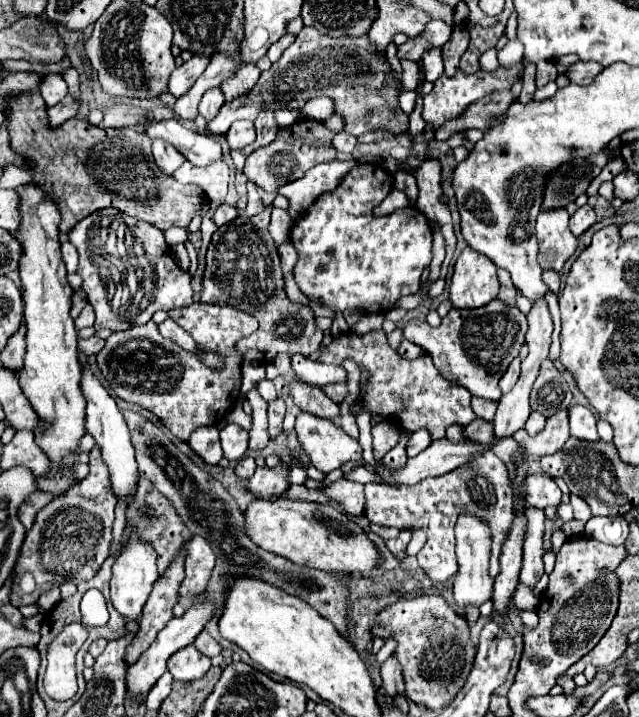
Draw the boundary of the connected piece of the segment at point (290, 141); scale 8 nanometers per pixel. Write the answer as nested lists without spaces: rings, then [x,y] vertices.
[[[300,119],[294,125],[288,127],[280,127],[276,133],[276,139],[270,145],[264,145],[260,149],[256,149],[248,159],[246,159],[246,167],[244,167],[244,175],[254,181],[260,189],[264,189],[266,193],[276,193],[278,187],[286,185],[288,181],[300,179],[304,177],[304,173],[318,165],[318,163],[326,163],[326,161],[334,161],[338,157],[338,151],[332,145],[334,139],[334,131],[328,129],[322,121],[314,121],[314,119]]]

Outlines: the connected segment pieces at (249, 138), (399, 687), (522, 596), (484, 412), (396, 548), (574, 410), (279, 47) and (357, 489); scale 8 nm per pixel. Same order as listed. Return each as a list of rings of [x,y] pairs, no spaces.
[[[236,121],[236,125],[232,125],[226,133],[226,141],[230,149],[244,149],[250,143],[254,143],[254,139],[256,139],[256,131],[252,121]]]
[[[388,657],[384,663],[382,663],[382,685],[386,689],[386,695],[396,699],[398,695],[406,695],[404,693],[404,677],[402,677],[402,671],[400,671],[400,665],[394,657]]]
[[[518,585],[516,593],[514,593],[514,605],[518,611],[536,611],[538,605],[538,597],[534,597],[534,593],[530,593],[530,589]]]
[[[472,397],[472,409],[482,419],[488,419],[488,421],[494,419],[496,407],[498,407],[498,401],[484,401],[482,397]]]
[[[402,531],[396,539],[390,539],[386,545],[392,553],[396,553],[398,557],[404,557],[404,551],[406,551],[408,543],[410,543],[410,535],[408,535],[408,531]]]
[[[572,405],[568,409],[568,417],[570,417],[570,435],[572,437],[586,439],[586,441],[598,441],[596,419],[588,407]]]
[[[284,35],[284,37],[280,37],[280,41],[274,43],[274,45],[268,49],[268,59],[270,59],[272,63],[278,61],[280,55],[286,51],[286,47],[292,45],[292,43],[294,43],[294,37],[292,37],[292,35]]]
[[[338,479],[330,485],[326,485],[326,495],[330,499],[338,501],[342,505],[342,509],[346,511],[346,515],[364,515],[366,497],[364,497],[364,489],[360,483]]]

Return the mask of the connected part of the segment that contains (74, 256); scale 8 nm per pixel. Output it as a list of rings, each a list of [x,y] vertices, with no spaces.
[[[70,241],[62,243],[62,259],[66,263],[68,273],[76,273],[78,271],[78,253],[76,253],[76,247]]]

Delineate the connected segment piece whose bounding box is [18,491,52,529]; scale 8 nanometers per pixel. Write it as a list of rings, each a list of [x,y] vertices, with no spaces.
[[[40,491],[34,493],[34,495],[30,495],[30,497],[20,505],[20,509],[18,509],[18,517],[20,517],[22,525],[24,525],[26,529],[30,529],[32,523],[34,523],[34,515],[36,515],[42,507],[46,507],[50,501],[52,501],[52,499],[50,499],[46,493],[40,493]]]

